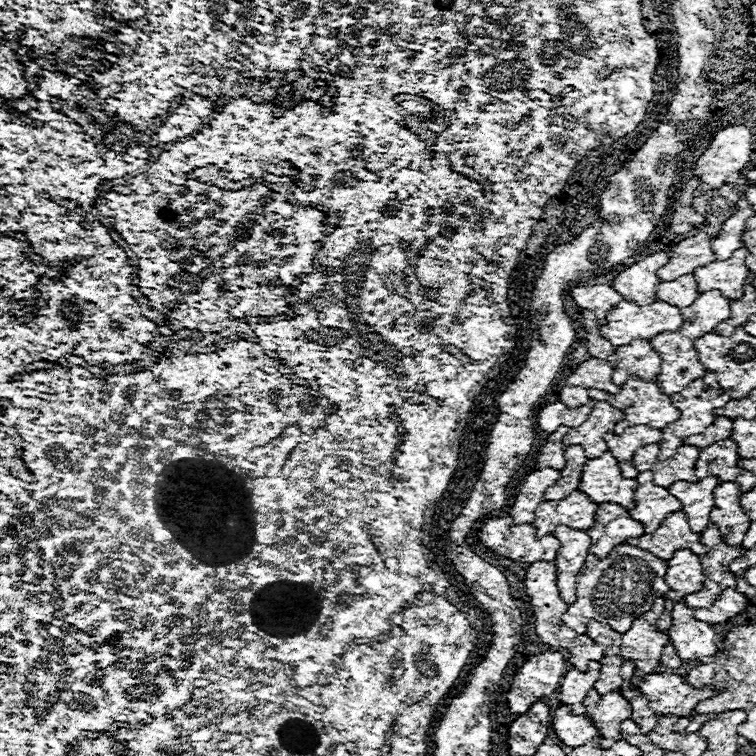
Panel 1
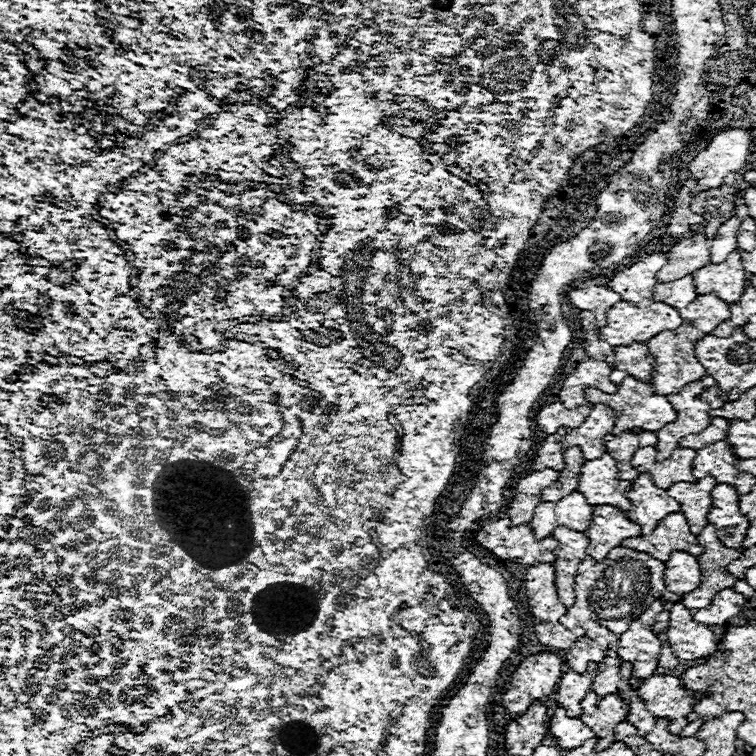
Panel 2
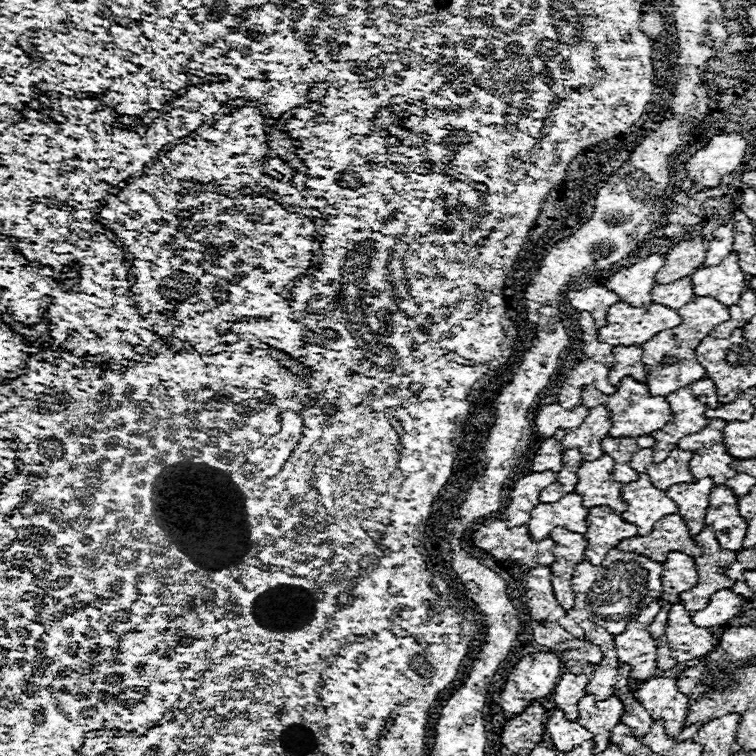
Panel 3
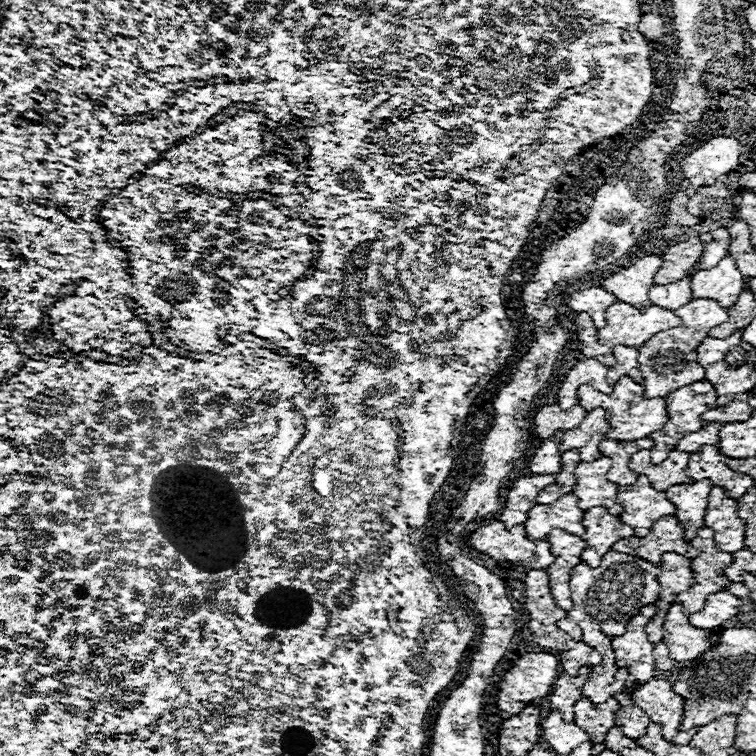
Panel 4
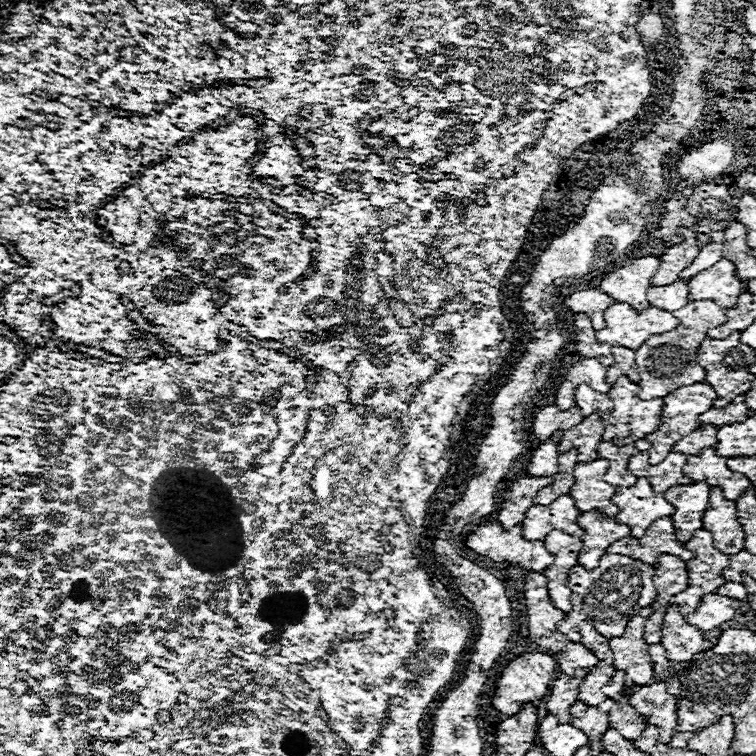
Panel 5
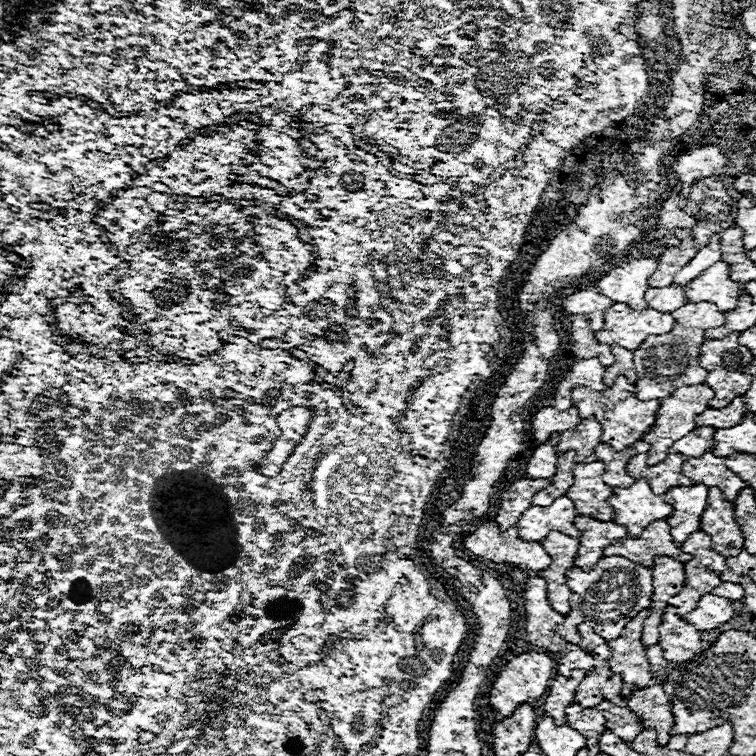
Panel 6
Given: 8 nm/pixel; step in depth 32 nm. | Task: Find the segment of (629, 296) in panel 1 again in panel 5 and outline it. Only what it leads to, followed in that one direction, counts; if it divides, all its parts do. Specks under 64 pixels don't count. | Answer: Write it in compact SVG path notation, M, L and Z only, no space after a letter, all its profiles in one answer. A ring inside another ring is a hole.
M656 256L638 258L628 266L616 268L608 276L602 278L600 290L608 296L612 296L616 302L626 302L634 310L648 308L646 292L650 288L650 278L656 274L656 268L660 266L660 260Z

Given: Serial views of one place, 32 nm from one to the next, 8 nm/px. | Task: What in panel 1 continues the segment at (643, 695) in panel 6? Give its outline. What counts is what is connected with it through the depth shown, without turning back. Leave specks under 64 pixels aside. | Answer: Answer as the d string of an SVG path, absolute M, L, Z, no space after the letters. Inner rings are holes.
M650 674L640 682L640 692L648 698L648 706L652 712L660 716L678 716L678 722L672 730L680 732L688 726L690 714L694 712L696 702L704 698L712 698L714 690L702 688L696 690L684 682L678 674Z

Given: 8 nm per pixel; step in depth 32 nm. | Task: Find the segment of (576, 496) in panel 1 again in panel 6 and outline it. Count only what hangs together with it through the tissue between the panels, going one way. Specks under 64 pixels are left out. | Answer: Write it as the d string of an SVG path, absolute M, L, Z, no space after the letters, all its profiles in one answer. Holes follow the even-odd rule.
M566 496L556 498L550 506L530 506L522 516L520 522L516 522L518 536L522 540L542 540L548 532L556 530L562 534L570 534L572 538L580 538L580 530L574 528L574 502Z

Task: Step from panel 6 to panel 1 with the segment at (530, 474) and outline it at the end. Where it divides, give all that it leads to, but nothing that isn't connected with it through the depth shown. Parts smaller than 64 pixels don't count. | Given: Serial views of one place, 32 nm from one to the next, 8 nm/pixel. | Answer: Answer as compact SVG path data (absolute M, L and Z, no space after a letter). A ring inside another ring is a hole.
M560 426L560 430L556 430L554 434L550 434L546 438L546 444L540 448L538 458L536 458L536 468L556 468L562 470L566 460L564 460L564 444L562 438L564 434L568 434L568 426Z

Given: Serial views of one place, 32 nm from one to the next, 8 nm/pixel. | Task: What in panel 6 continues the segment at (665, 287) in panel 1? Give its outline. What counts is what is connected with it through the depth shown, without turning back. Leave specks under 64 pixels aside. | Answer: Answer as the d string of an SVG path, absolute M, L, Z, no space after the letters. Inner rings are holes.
M666 286L666 288L648 288L644 300L648 302L648 308L654 310L664 310L664 312L674 312L680 306L686 304L684 288L678 286Z

